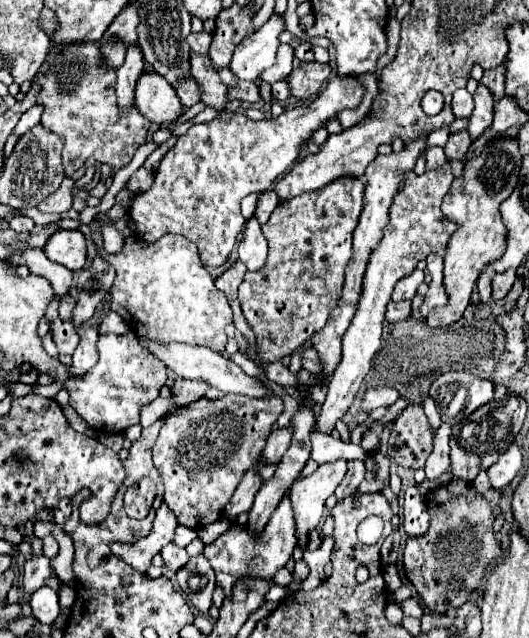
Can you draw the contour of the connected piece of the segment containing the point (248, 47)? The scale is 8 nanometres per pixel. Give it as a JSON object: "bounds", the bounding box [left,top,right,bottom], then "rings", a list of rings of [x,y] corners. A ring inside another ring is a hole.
{"bounds":[229,16,285,80],"rings":[[[271,16],[261,30],[243,38],[235,48],[229,70],[241,80],[257,80],[259,74],[275,64],[275,52],[279,48],[279,34],[285,30],[283,16]]]}

